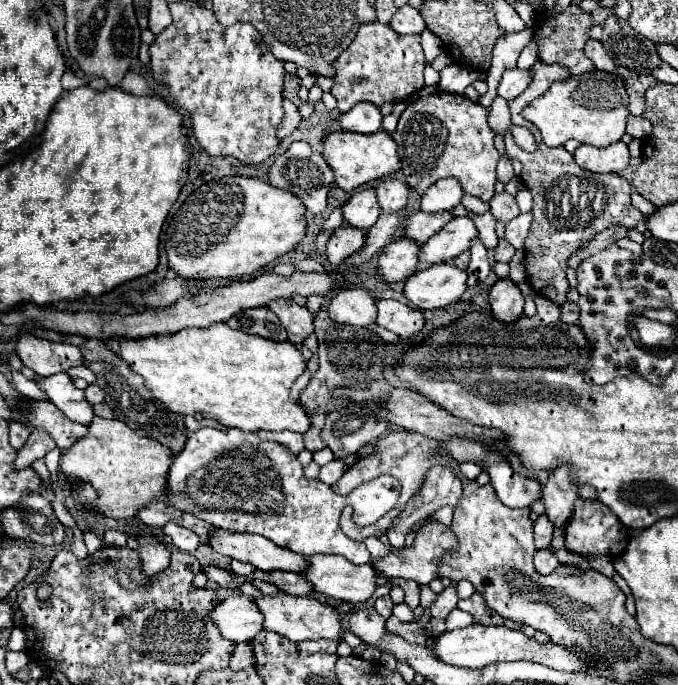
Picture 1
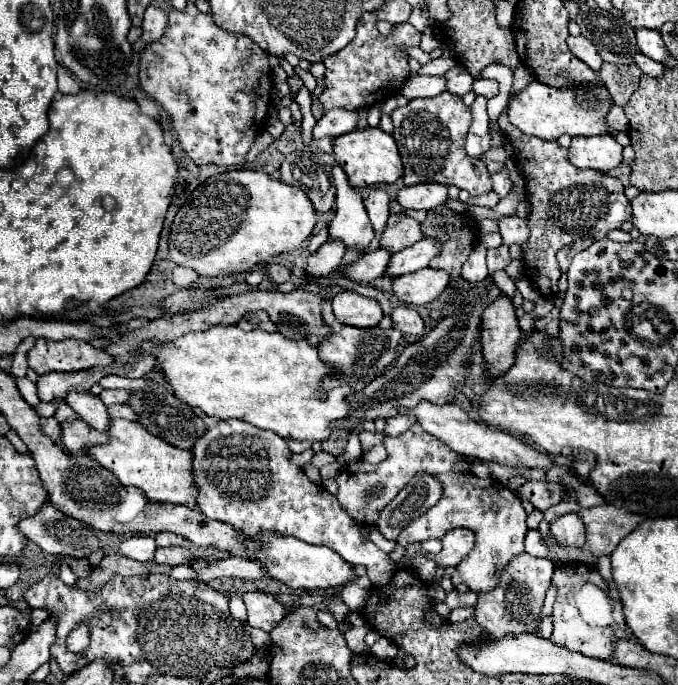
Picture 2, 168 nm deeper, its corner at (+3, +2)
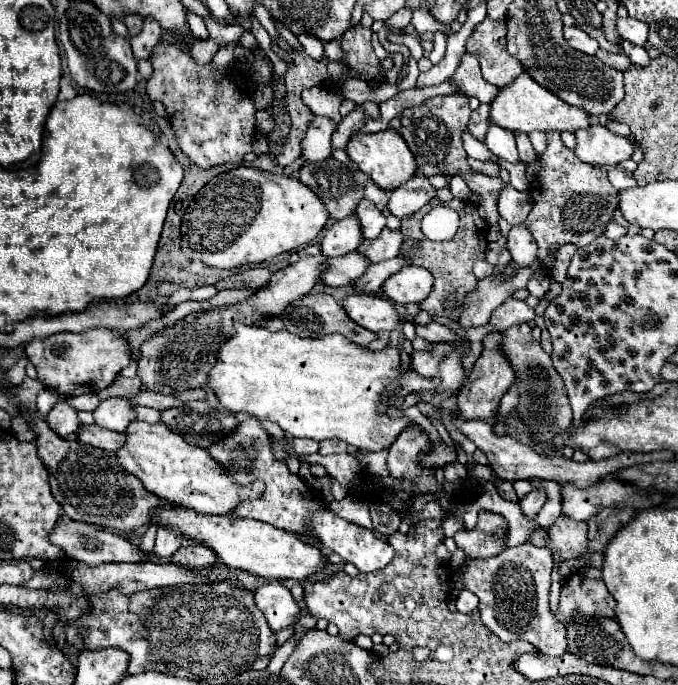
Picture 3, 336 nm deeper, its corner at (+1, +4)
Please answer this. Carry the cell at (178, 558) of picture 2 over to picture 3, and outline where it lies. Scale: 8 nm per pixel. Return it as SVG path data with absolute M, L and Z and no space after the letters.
M188 545L188 547L180 547L176 551L176 555L172 555L172 563L184 565L184 567L212 567L218 561L216 553L210 551L210 547L206 545Z

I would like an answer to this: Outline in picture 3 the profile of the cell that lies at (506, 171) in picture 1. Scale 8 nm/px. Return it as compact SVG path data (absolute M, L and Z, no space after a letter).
M506 185L506 189L498 197L498 213L508 221L510 227L522 225L530 213L530 207L530 195L524 191L516 191L512 185Z

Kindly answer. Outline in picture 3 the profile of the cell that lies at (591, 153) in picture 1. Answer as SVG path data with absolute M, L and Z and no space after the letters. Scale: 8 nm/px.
M594 123L576 133L576 155L590 165L618 165L634 153L634 145L628 137L612 133L608 127Z

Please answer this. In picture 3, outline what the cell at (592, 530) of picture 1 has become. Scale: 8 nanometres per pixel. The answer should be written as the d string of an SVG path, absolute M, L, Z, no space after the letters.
M560 515L554 525L546 529L546 547L552 551L554 561L564 561L582 555L588 549L588 525Z

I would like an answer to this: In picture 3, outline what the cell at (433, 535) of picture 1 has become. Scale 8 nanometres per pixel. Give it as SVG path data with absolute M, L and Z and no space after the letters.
M481 510L474 531L460 531L454 539L468 557L494 557L506 549L506 537L508 521L498 513Z

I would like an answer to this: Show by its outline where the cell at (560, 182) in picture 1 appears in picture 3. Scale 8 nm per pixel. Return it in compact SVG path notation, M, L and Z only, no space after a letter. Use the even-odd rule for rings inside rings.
M558 131L548 133L548 149L542 157L542 169L530 183L530 199L532 211L524 221L524 227L530 229L532 237L536 239L538 259L546 263L548 271L554 265L554 259L550 257L552 249L558 249L566 243L586 247L604 233L606 223L612 219L612 213L618 207L616 189L610 185L606 173L596 165L580 161L574 151L566 149ZM604 215L608 217L608 221Z

